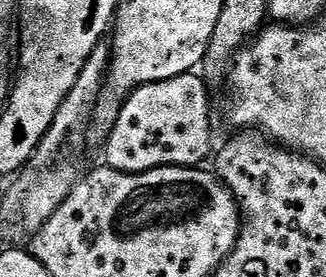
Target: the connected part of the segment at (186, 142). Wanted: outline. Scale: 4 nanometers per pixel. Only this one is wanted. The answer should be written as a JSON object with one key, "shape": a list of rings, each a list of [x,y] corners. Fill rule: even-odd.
{"shape":[[[188,72],[175,78],[167,78],[163,82],[140,85],[129,93],[119,110],[115,126],[104,137],[104,163],[120,172],[204,165],[204,160],[208,156],[210,159],[211,149],[214,147],[213,120],[209,117],[206,81],[198,76]]]}

